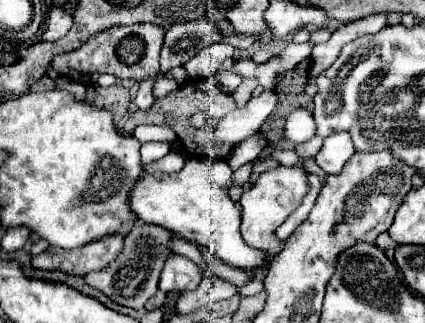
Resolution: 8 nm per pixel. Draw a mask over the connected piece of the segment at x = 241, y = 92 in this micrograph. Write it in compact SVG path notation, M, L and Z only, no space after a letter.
M243 79L243 83L233 91L233 99L235 99L237 107L245 107L249 103L251 93L253 93L255 87L257 87L255 79Z

